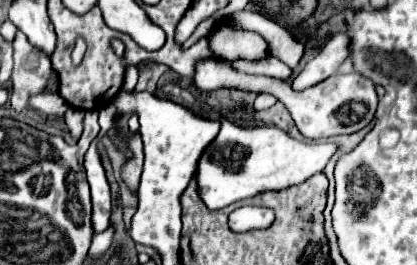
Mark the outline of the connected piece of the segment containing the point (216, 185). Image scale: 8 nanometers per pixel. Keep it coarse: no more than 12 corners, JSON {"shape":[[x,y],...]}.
{"shape":[[223,120],[195,180],[209,210],[303,184],[335,144]]}

